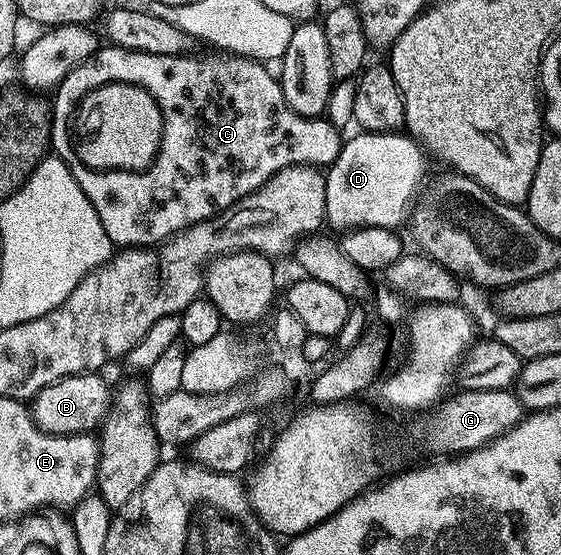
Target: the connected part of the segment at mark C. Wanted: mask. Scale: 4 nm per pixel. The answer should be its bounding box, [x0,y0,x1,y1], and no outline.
[51,44,345,248]

